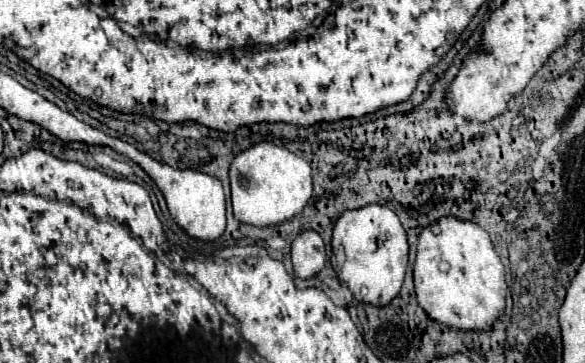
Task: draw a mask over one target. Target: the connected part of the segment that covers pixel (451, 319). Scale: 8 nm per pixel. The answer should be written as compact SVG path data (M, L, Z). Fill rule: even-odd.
M443 217L425 227L417 243L413 277L419 305L433 321L445 323L449 329L491 329L503 315L507 297L505 269L489 233L473 221Z

